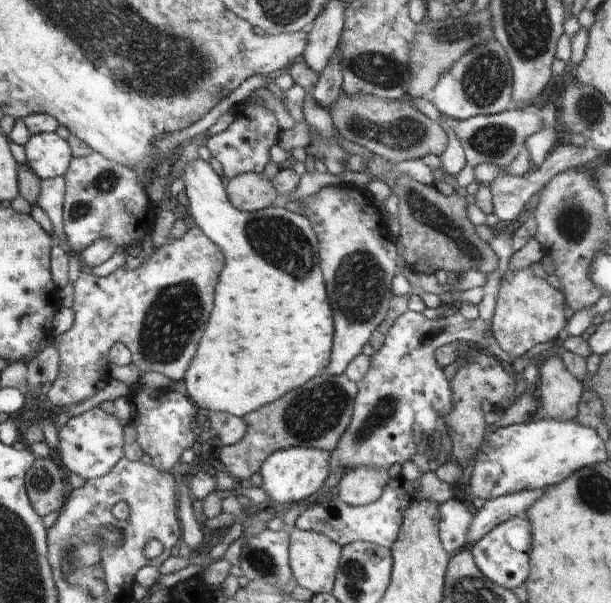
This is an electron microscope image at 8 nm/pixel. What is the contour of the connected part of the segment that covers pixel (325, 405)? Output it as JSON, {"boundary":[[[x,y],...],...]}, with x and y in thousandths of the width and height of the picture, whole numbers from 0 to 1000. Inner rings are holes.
{"boundary":[[[527,617],[452,667],[429,672],[426,680],[403,687],[396,692],[403,703],[399,726],[386,736],[362,740],[358,760],[372,784],[399,801],[429,776],[435,760],[447,750],[475,740],[543,750],[560,730],[560,720],[571,711],[584,650],[584,635],[565,620]]]}

